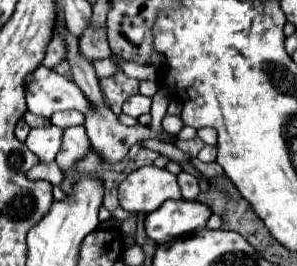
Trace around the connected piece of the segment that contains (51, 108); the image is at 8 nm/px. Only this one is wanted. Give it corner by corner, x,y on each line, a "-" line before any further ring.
38,67
34,75
26,79
26,89
32,93
26,95
26,103
34,115
52,117
52,113
62,109
77,109
87,114
92,109
92,103
74,81
46,67

